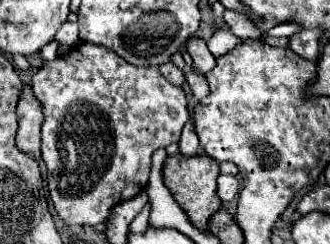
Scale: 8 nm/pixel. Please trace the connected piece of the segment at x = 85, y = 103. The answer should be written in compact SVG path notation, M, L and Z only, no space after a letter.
M82 44L82 46L76 46L72 48L68 54L64 56L56 56L54 60L50 62L44 62L44 66L32 76L32 88L34 88L34 94L36 98L42 102L42 108L44 108L44 126L42 126L42 160L46 162L48 166L48 188L50 188L50 196L52 196L52 202L54 202L54 208L58 212L58 216L74 226L74 224L88 224L88 226L96 226L100 222L104 222L110 214L110 210L124 202L124 200L130 200L134 198L138 192L142 192L148 184L148 176L150 176L150 156L154 150L158 148L166 148L168 144L172 142L178 142L180 140L180 132L182 132L182 126L186 124L186 120L190 118L190 112L188 112L188 100L186 100L186 92L184 88L180 86L174 86L170 84L160 72L156 66L144 66L144 68L138 68L126 60L122 60L116 52L110 52L98 44Z

